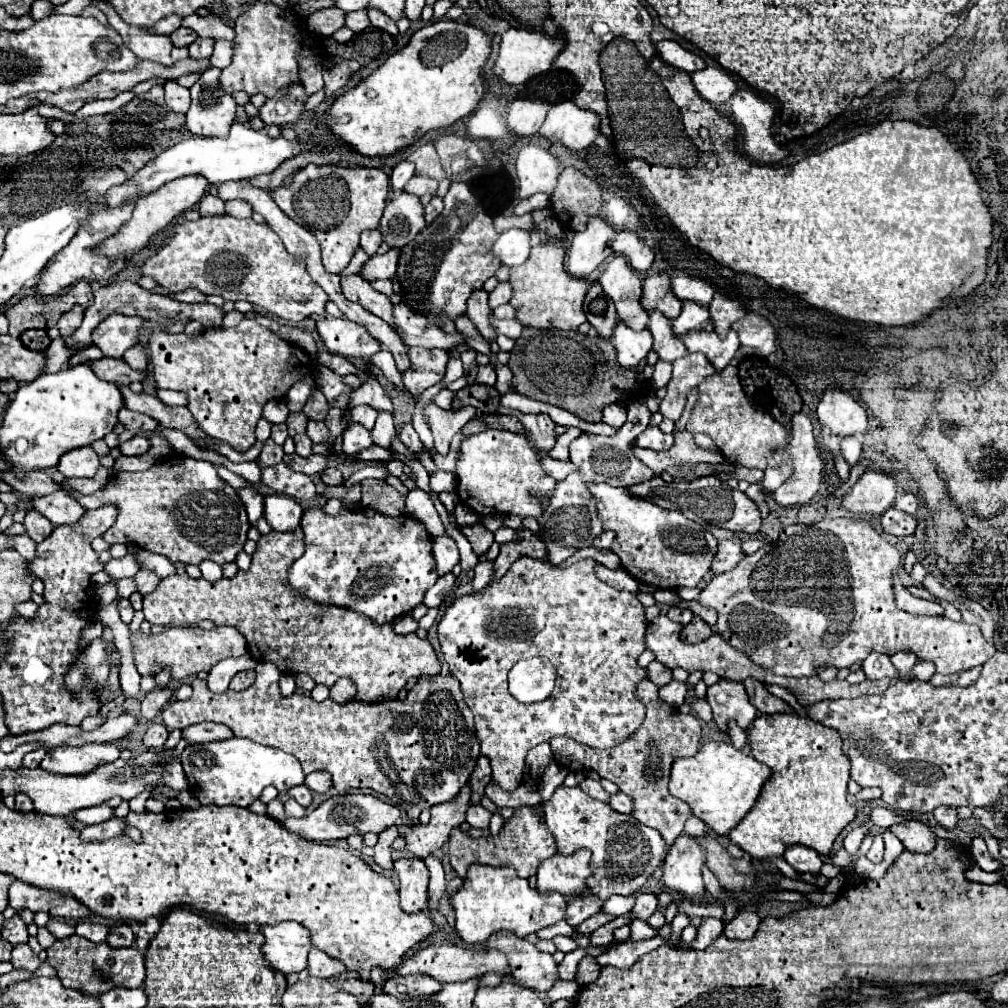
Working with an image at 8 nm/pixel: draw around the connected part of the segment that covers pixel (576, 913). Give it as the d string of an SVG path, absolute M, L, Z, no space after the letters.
M590 893L580 895L578 899L570 899L568 901L568 909L566 909L566 921L570 925L580 925L584 919L592 917L594 913L598 913L598 909L602 907L602 901Z

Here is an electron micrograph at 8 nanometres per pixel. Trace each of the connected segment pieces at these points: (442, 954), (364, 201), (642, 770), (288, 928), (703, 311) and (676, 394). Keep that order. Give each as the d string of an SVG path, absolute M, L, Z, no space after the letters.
M430 945L426 949L418 949L418 953L414 953L412 957L404 959L402 965L398 967L400 975L410 975L410 973L422 973L422 975L430 975L440 983L452 983L452 981L466 981L466 979L474 979L480 977L484 973L500 973L510 977L510 963L506 953L498 951L498 949L478 949L478 951L470 951L466 947L454 947L454 945Z
M306 165L294 173L294 183L290 187L278 187L272 199L292 221L306 227L318 239L324 269L340 275L360 245L360 233L378 227L386 195L388 175L380 169Z
M642 679L638 683L636 697L646 707L644 723L638 727L638 731L634 731L634 735L630 735L618 747L598 751L598 749L592 749L592 747L586 747L586 745L574 741L574 739L568 739L568 737L550 739L550 747L552 747L554 759L558 765L564 765L570 771L572 769L574 771L594 769L594 771L598 771L598 775L602 779L616 783L622 793L632 797L634 799L632 815L640 823L660 831L660 835L666 843L666 853L668 853L674 839L678 835L682 835L686 819L692 815L692 809L688 803L684 803L682 799L674 799L668 793L668 775L670 775L670 767L676 757L696 755L696 751L700 747L700 723L696 717L684 715L678 709L662 703L658 699L658 687L648 679Z
M282 921L260 927L266 937L262 951L270 953L270 965L284 975L306 969L306 957L312 947L310 933L296 921Z
M684 303L682 313L672 321L674 335L680 337L680 335L684 335L688 331L702 331L702 329L712 331L708 307L698 307L694 303Z
M688 353L686 357L672 363L672 377L666 385L666 397L660 403L660 413L672 421L676 421L686 405L690 391L702 383L706 375L714 375L716 371L706 363L704 355Z

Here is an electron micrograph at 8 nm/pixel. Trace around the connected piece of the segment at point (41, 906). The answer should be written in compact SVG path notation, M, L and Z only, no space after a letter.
M14 881L10 885L10 907L16 911L22 911L22 909L30 909L34 913L44 911L50 917L64 917L64 919L74 919L74 921L92 915L72 895L46 891L46 889L40 889L22 881Z

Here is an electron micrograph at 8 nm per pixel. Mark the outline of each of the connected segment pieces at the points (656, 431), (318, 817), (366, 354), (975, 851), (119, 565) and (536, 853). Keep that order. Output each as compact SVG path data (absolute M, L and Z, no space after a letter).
M648 425L636 439L634 443L638 447L646 447L646 449L654 449L654 451L664 451L664 449L670 449L672 443L674 443L674 435L668 435L668 433L662 433L660 427L656 425Z
M334 795L334 797L326 799L322 805L318 805L314 811L308 811L304 817L286 819L282 825L290 833L294 833L306 841L322 843L322 841L332 841L332 839L346 839L352 833L362 833L362 835L368 831L380 833L380 831L388 829L390 825L394 825L394 821L398 817L400 817L398 807L394 807L386 801L380 801L374 795Z
M324 317L316 321L316 329L328 351L346 359L352 357L368 363L370 357L380 351L380 343L362 325L356 325L348 319Z
M976 837L976 839L972 841L972 857L974 857L974 861L976 861L984 871L1000 871L1000 869L1002 869L1002 865L990 855L988 845L986 845L986 841L984 841L982 837Z
M128 553L122 559L110 559L108 563L104 563L104 571L112 577L112 579L122 579L122 577L132 577L134 573L138 573L138 565L132 553Z
M520 807L514 811L514 817L508 819L502 827L502 831L494 837L480 837L480 839L472 839L468 837L468 833L454 829L450 833L450 865L452 869L464 879L468 873L470 865L494 865L494 867L504 867L510 865L516 869L518 877L532 877L538 871L538 865L552 857L556 853L556 845L554 845L554 837L550 837L544 821L540 817L536 817L534 807Z

